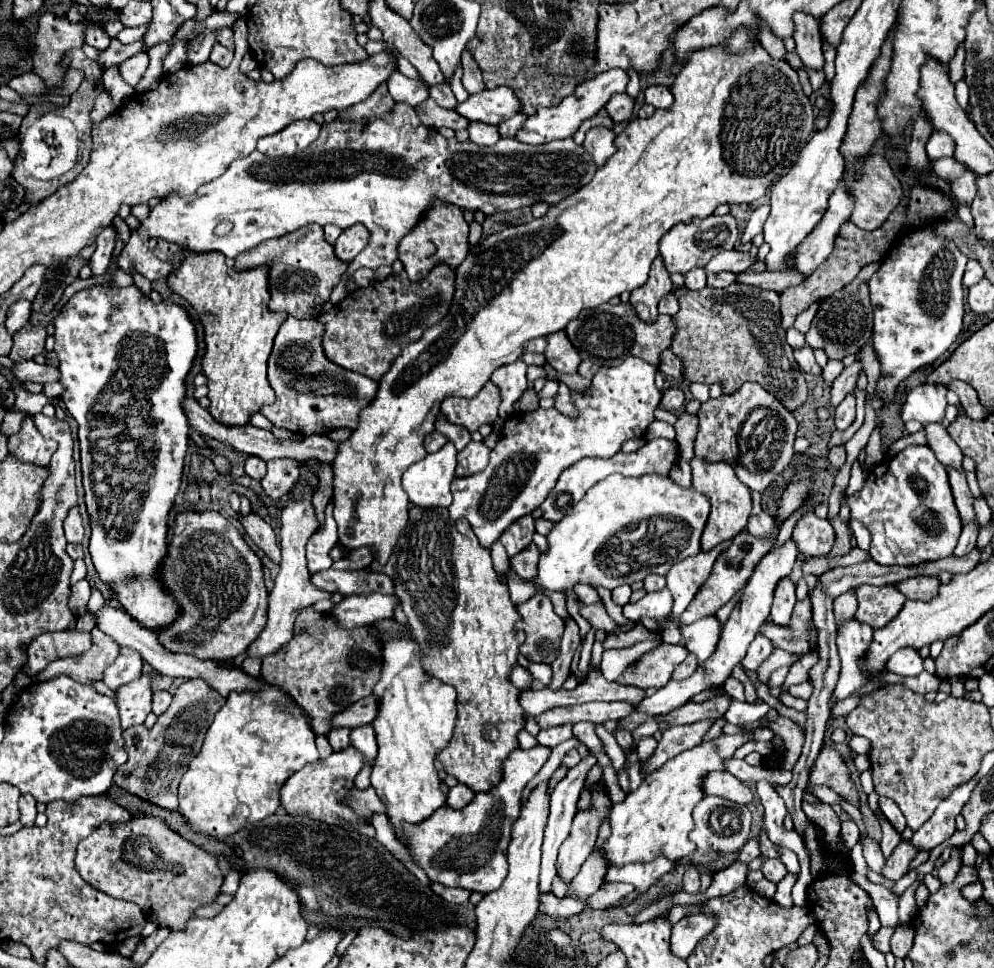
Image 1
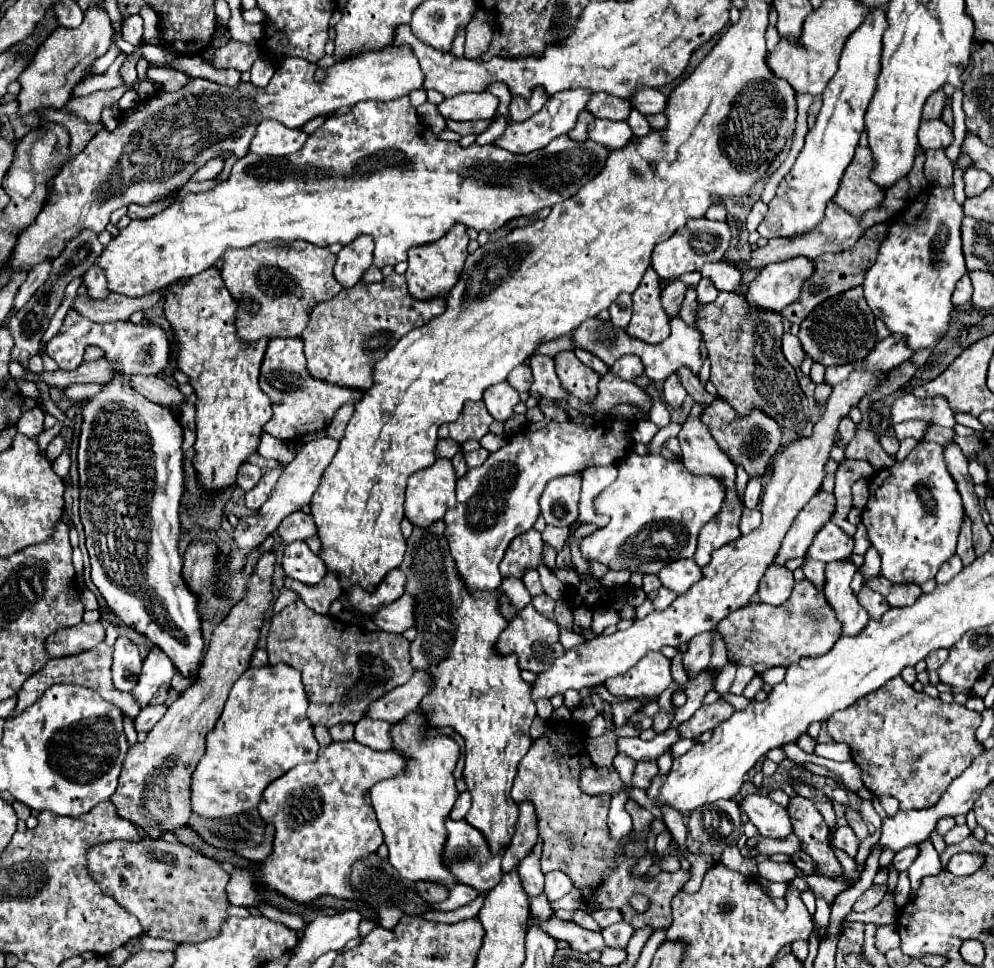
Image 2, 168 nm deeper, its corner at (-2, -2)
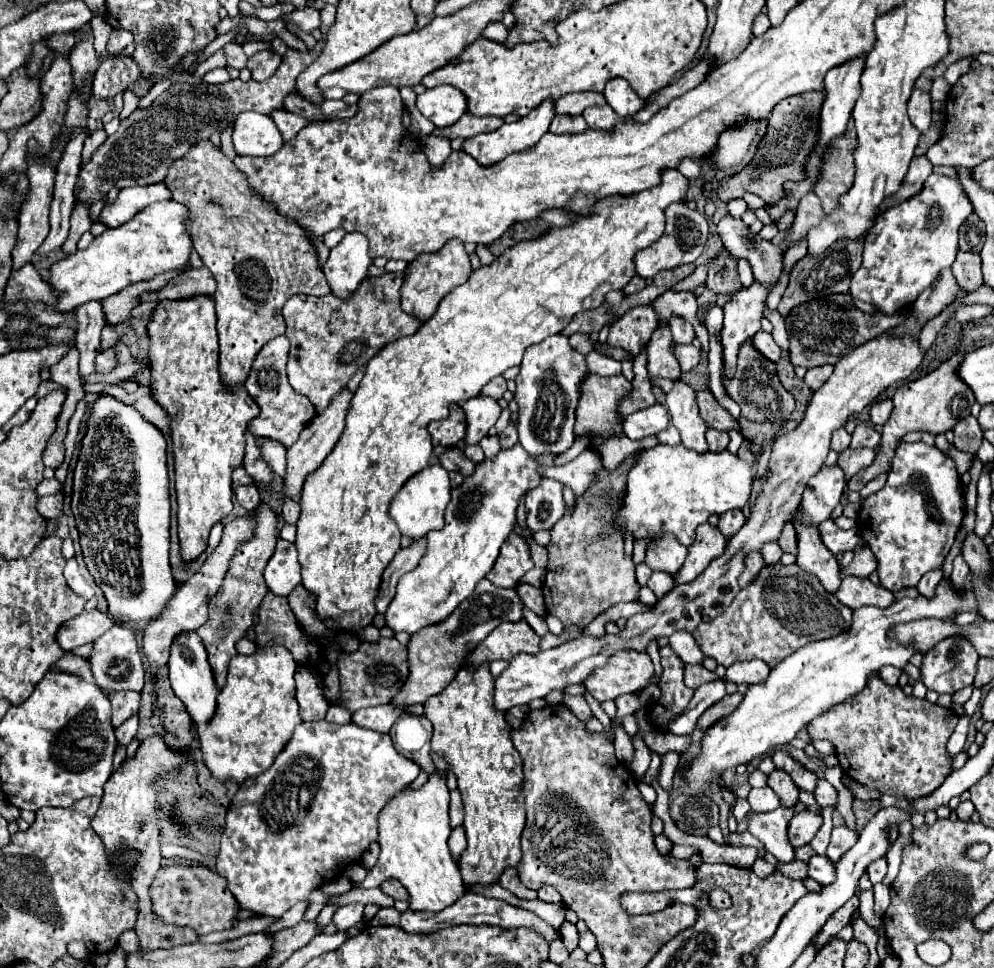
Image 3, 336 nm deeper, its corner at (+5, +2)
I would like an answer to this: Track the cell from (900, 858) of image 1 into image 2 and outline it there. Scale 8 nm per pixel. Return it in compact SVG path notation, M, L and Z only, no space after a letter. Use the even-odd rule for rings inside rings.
M871 885L853 905L853 911L867 911L867 909L873 909L875 905L881 903L881 899L885 897L887 893L887 885Z

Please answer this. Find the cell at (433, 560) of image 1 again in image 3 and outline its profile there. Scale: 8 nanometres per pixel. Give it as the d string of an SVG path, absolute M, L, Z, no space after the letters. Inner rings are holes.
M464 665L458 669L454 681L438 695L430 697L424 703L424 717L432 723L432 747L430 751L442 757L458 781L458 791L462 795L464 805L464 829L466 829L466 851L460 855L458 867L462 873L464 885L470 889L472 885L492 885L498 883L500 875L506 867L518 867L522 859L520 851L520 835L524 829L524 797L520 795L520 783L524 779L522 773L522 759L516 753L512 739L510 739L510 725L504 719L502 711L496 711L492 705L492 687L494 677L488 671L488 665L476 667L468 671ZM506 757L512 757L512 765L506 765Z

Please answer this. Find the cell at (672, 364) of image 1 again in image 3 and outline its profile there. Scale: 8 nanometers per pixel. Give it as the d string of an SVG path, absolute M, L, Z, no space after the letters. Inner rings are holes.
M698 391L696 399L698 399L700 415L708 427L714 427L718 431L730 431L730 429L742 431L740 423L714 399L710 391Z

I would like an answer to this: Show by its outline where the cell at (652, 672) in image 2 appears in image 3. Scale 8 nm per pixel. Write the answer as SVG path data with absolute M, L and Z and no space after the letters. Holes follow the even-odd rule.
M632 651L614 653L608 659L608 665L604 665L604 669L596 669L596 673L592 673L592 677L586 677L584 685L590 691L590 695L602 703L608 699L616 699L618 695L642 691L648 685L652 673L654 673L654 667L652 667L652 661L646 653L632 653Z

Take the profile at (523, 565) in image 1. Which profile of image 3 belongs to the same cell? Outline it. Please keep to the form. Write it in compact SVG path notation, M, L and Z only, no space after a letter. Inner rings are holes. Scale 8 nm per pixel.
M520 583L520 585L516 587L516 591L518 591L520 599L524 601L524 605L526 605L530 611L534 611L540 619L546 619L546 609L544 609L544 595L542 595L542 589L536 589L536 587L528 585L528 583Z

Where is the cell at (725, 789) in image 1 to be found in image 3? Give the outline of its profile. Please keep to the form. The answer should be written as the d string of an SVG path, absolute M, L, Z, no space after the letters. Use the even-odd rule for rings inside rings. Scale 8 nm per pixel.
M804 803L796 805L796 809L784 809L784 807L778 807L770 813L754 813L750 811L750 827L748 831L752 835L756 835L768 853L772 853L780 863L790 863L794 861L794 847L790 845L788 841L788 835L786 835L786 829L788 829L788 823L790 819L808 809Z

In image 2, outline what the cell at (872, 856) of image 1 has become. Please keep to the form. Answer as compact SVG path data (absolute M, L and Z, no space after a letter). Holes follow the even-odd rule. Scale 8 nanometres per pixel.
M847 809L847 823L849 823L849 827L855 831L855 835L859 837L859 841L865 841L867 837L869 837L869 831L867 831L867 823L861 819L861 815L859 815L859 811L855 811L855 809Z

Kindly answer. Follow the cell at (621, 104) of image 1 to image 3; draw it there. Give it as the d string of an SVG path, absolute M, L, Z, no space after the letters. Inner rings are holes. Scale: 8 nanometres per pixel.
M582 91L582 93L570 93L554 101L556 115L582 115L586 107L592 105L604 105L604 95L596 91Z

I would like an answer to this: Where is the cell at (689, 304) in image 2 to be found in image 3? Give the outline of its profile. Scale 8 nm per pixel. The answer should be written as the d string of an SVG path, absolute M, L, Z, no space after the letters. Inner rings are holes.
M674 317L674 319L668 321L668 325L670 325L672 337L674 337L674 341L676 341L678 345L692 343L692 339L694 339L694 329L692 329L692 325L690 325L688 321Z

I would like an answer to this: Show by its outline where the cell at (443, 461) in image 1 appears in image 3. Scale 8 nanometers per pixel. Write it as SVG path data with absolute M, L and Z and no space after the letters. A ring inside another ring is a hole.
M436 463L428 465L426 469L422 469L414 477L410 477L410 481L404 483L404 487L398 491L398 495L394 497L394 501L390 505L390 515L396 521L402 535L406 535L410 539L420 539L420 537L426 537L428 531L442 529L444 511L450 503L450 491L452 491L452 487L448 481L448 471L442 465L436 465Z

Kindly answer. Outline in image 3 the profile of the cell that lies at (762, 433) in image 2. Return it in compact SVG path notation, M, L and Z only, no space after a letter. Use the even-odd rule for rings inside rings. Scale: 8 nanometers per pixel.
M708 429L706 431L706 441L708 441L708 449L710 451L724 451L728 445L728 433L726 431L718 431L718 429Z

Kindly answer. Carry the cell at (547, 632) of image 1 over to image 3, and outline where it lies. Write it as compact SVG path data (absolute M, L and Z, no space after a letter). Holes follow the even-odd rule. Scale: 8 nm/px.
M520 619L518 623L500 623L472 653L470 653L470 667L478 667L480 663L490 663L494 659L510 661L518 653L538 653L540 637L532 631L532 627Z

